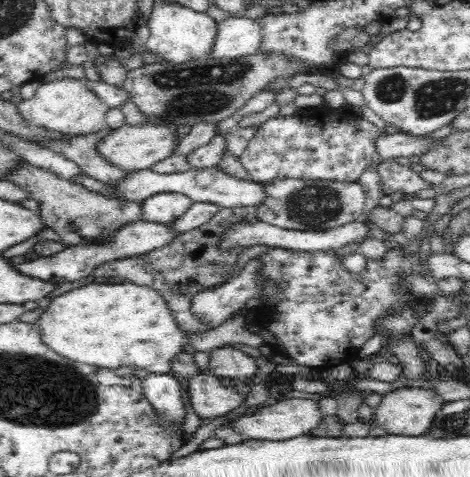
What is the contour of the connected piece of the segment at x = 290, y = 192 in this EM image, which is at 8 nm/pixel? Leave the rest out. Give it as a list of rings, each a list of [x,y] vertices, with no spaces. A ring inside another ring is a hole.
[[[285,179],[266,182],[263,186],[265,198],[264,202],[256,207],[257,219],[286,230],[326,231],[344,227],[356,222],[365,207],[365,191],[358,182]]]

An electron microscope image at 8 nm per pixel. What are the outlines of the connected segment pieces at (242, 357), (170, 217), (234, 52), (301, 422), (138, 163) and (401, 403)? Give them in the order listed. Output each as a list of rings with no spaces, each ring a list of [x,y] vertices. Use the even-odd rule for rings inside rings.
[[[239,346],[216,347],[209,351],[209,357],[208,370],[221,379],[236,378],[244,384],[258,372],[253,352]]]
[[[161,193],[150,196],[142,202],[143,221],[158,224],[174,223],[181,218],[193,204],[193,201],[182,194]]]
[[[234,15],[216,24],[216,40],[210,57],[214,59],[238,58],[258,53],[262,31],[256,19]]]
[[[289,398],[277,401],[270,406],[257,409],[251,415],[242,415],[240,420],[225,424],[233,428],[235,433],[241,434],[245,439],[252,440],[290,440],[297,436],[309,435],[315,430],[325,418],[320,411],[318,401],[304,398]]]
[[[148,120],[138,126],[124,125],[114,129],[110,135],[97,142],[96,149],[111,164],[130,173],[148,170],[153,164],[171,157],[177,141],[176,128],[158,120]]]
[[[402,387],[382,395],[380,404],[371,414],[376,416],[376,425],[386,429],[387,434],[422,436],[429,433],[436,414],[445,402],[440,395],[430,389]]]

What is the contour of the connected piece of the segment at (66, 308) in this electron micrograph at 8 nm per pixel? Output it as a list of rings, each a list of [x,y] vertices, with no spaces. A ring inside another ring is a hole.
[[[131,281],[122,284],[88,284],[66,292],[51,300],[48,308],[37,321],[42,343],[64,358],[74,362],[91,364],[100,368],[114,370],[121,366],[135,369],[144,368],[150,373],[171,373],[171,362],[184,346],[190,343],[188,333],[176,323],[166,299],[156,290],[139,286]]]

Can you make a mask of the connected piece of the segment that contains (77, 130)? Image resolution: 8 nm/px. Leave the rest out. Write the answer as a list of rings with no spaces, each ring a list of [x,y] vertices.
[[[74,78],[41,82],[33,97],[22,100],[17,107],[18,112],[28,122],[49,131],[62,132],[69,137],[100,132],[107,125],[105,118],[109,109],[96,93],[88,89],[84,79]]]

